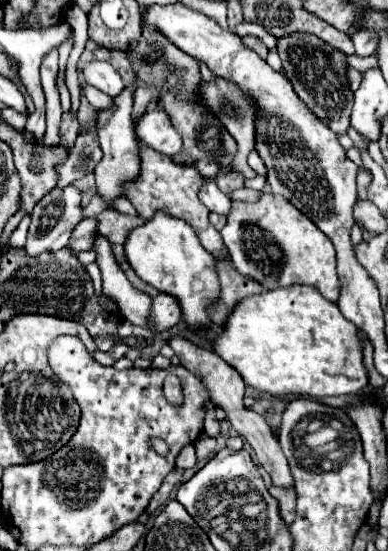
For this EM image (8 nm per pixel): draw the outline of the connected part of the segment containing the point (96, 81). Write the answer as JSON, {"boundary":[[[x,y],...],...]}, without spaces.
{"boundary":[[[95,59],[95,61],[87,63],[81,69],[81,73],[83,73],[83,77],[85,77],[85,81],[89,85],[97,87],[99,91],[103,91],[103,93],[107,93],[111,97],[119,95],[123,91],[123,87],[125,87],[125,83],[121,81],[119,73],[107,61],[97,61]]]}

